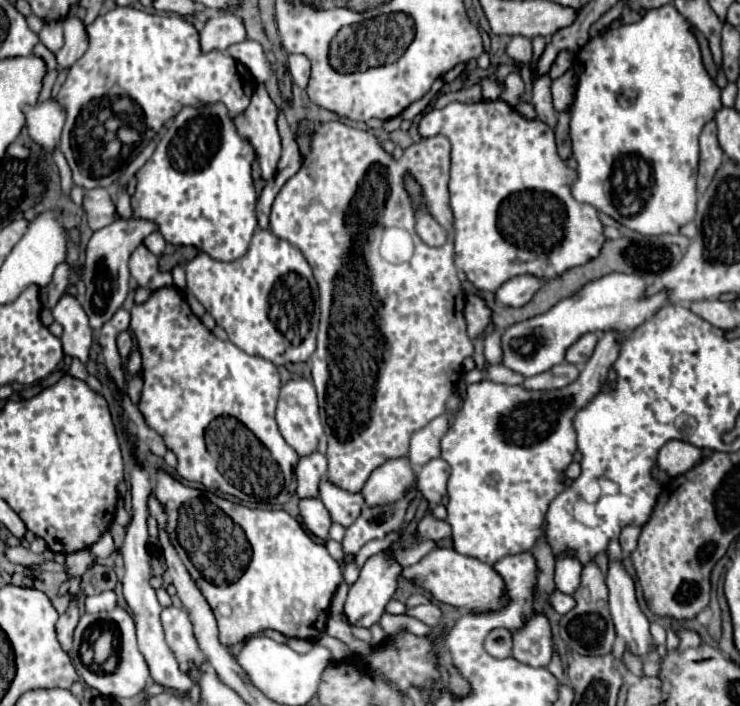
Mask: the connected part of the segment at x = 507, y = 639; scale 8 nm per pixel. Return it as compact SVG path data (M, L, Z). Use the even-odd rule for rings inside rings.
M496 628L486 638L486 652L494 658L508 658L512 654L512 634L506 628Z

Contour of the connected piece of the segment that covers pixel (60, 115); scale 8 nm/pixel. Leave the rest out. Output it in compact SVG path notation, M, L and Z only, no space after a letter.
M54 98L28 106L26 108L28 134L42 148L56 148L60 142L64 118L66 116Z

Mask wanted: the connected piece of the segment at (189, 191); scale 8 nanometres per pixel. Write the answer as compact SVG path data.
M208 104L206 108L202 110L196 110L196 108L182 108L178 116L174 116L168 124L168 128L164 130L164 134L160 136L160 142L154 150L154 154L150 156L150 160L138 170L138 174L134 176L136 178L136 192L132 196L132 210L134 210L134 216L136 218L146 218L146 220L154 220L158 222L160 226L160 232L162 236L166 238L166 242L170 244L190 244L190 246L196 246L200 248L202 252L210 254L212 258L216 260L222 260L222 262L232 262L240 256L246 254L248 250L248 244L250 244L250 238L252 234L256 232L258 228L258 222L256 222L256 190L254 190L254 180L252 180L252 162L254 162L254 148L236 132L236 126L232 122L232 118L228 116L228 110L226 106L222 104Z

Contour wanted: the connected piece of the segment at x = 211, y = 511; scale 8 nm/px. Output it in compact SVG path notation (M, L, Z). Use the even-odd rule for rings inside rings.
M156 470L154 478L154 496L168 514L166 532L170 534L170 542L178 550L186 570L210 604L218 622L220 642L224 646L244 642L268 628L278 630L284 636L306 640L318 638L324 632L330 600L342 582L342 570L340 564L328 554L326 546L316 544L296 522L296 518L284 510L246 508L242 504L218 498L214 492L184 486L164 470Z

